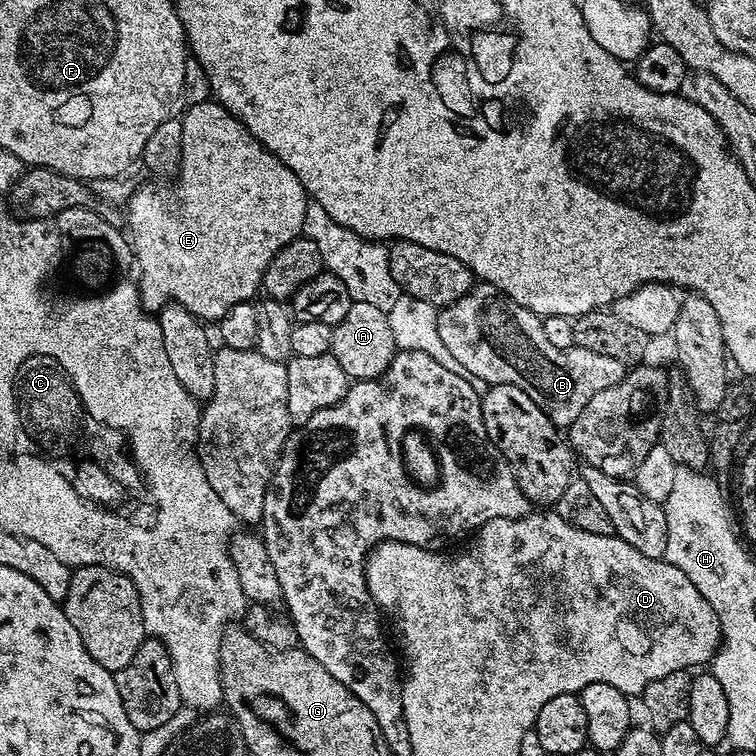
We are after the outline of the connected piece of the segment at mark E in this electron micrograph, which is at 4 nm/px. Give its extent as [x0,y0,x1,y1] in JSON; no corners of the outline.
[126,99,310,322]

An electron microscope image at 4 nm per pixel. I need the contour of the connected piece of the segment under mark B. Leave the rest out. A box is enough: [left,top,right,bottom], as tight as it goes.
[437,282,626,430]

